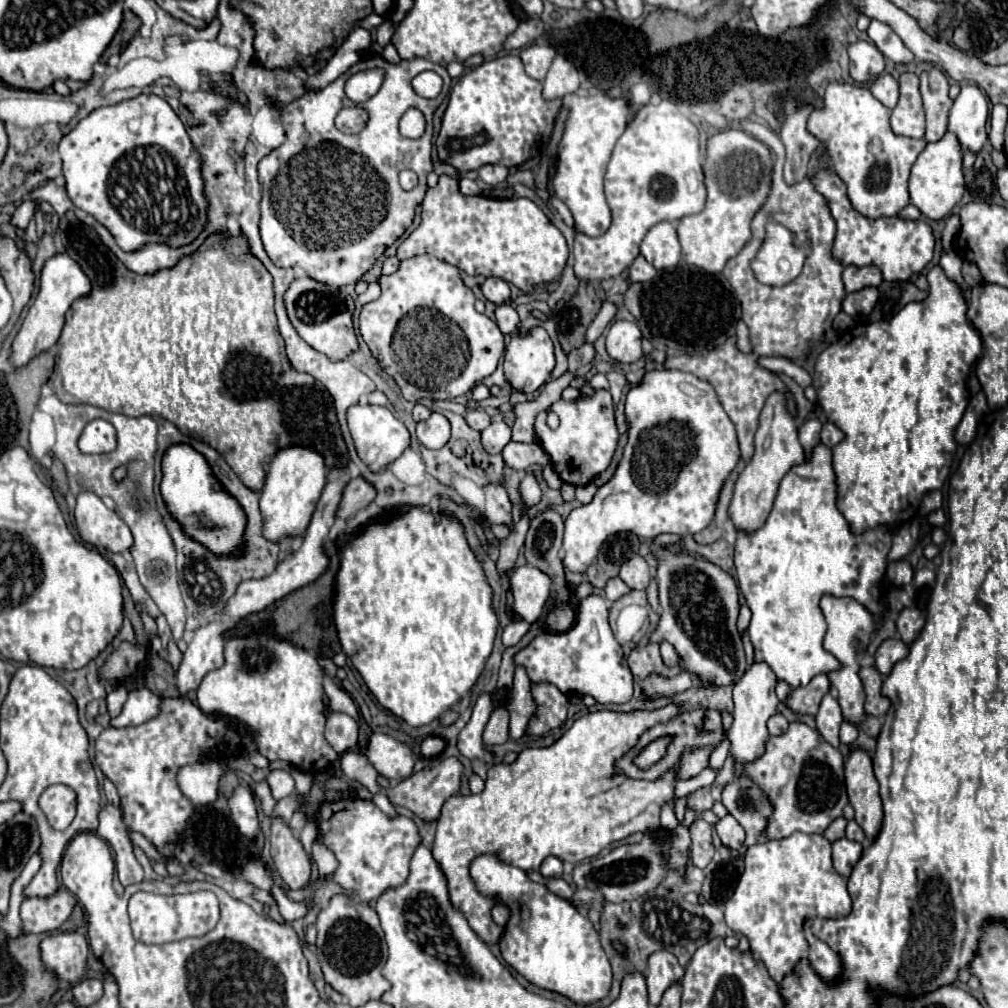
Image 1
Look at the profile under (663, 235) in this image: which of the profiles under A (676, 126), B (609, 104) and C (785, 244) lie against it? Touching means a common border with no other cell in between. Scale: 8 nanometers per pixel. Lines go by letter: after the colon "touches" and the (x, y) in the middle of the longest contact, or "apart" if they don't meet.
A: touches (651, 228)
B: apart
C: apart

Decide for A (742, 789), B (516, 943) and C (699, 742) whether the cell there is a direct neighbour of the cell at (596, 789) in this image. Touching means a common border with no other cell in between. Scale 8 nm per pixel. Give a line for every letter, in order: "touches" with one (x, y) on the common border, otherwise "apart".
A: apart
B: touches (498, 860)
C: touches (640, 736)

